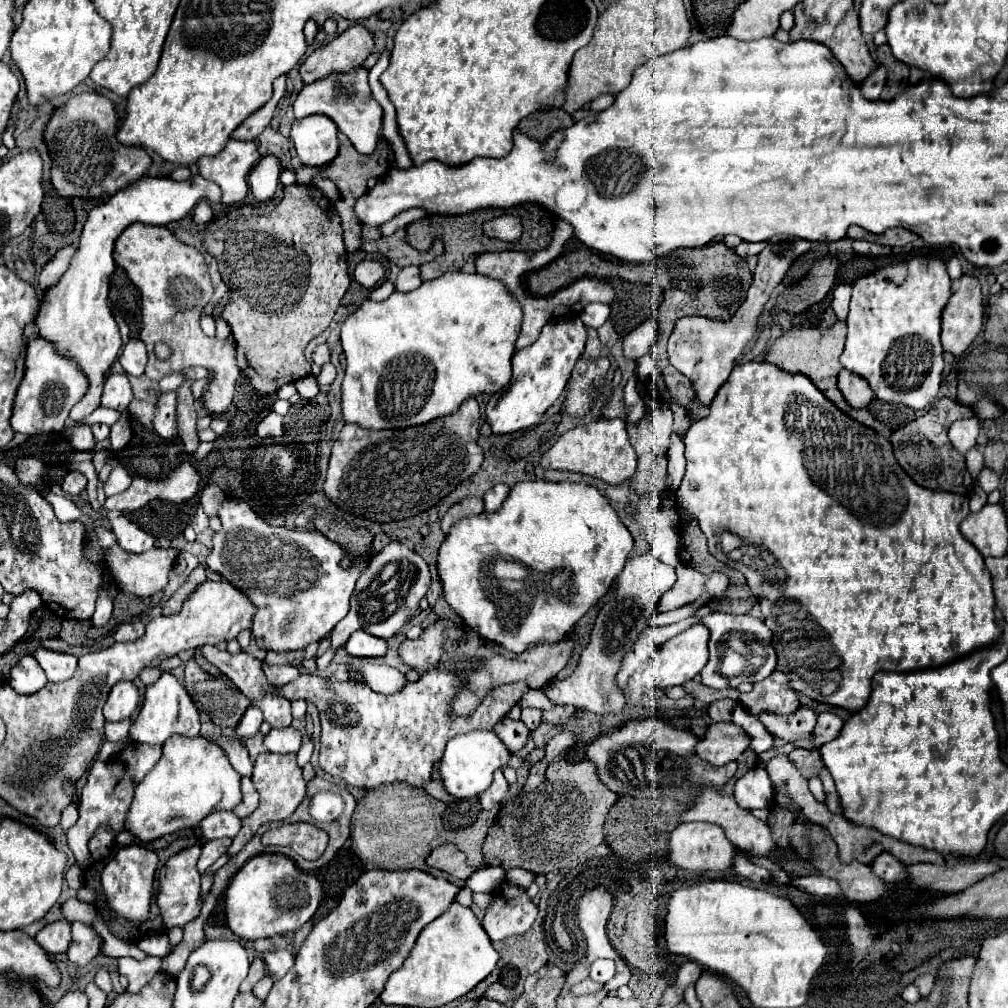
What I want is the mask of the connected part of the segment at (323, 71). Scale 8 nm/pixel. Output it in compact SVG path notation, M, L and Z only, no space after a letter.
M354 24L346 32L332 38L326 46L310 52L300 64L300 76L304 82L320 80L334 70L350 70L362 66L362 62L374 52L374 34L362 26Z

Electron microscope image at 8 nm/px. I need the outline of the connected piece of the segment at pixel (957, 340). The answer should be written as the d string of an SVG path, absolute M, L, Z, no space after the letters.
M962 276L952 282L952 298L942 314L942 346L954 356L962 354L982 330L984 306L980 282L974 276Z

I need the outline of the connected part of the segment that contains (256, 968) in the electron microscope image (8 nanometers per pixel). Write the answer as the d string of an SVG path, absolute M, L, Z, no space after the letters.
M254 958L254 962L250 964L250 972L248 972L246 980L244 980L242 986L240 986L240 992L252 992L252 986L254 986L258 980L262 980L264 976L266 976L266 966L264 966L264 962L262 962L260 958Z

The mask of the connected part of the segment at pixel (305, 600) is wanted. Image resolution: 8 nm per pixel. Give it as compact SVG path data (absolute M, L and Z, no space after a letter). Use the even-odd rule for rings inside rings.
M234 498L224 500L220 506L222 530L214 536L214 548L206 560L206 566L214 572L220 572L222 578L238 586L250 600L254 600L258 612L254 618L252 636L258 640L258 646L266 650L286 652L302 650L310 642L326 638L332 628L346 616L350 608L350 596L356 588L358 578L370 566L370 558L356 554L352 556L344 546L328 540L320 532L300 532L292 528L278 528L266 524L246 502ZM350 558L350 566L344 568L340 562Z

